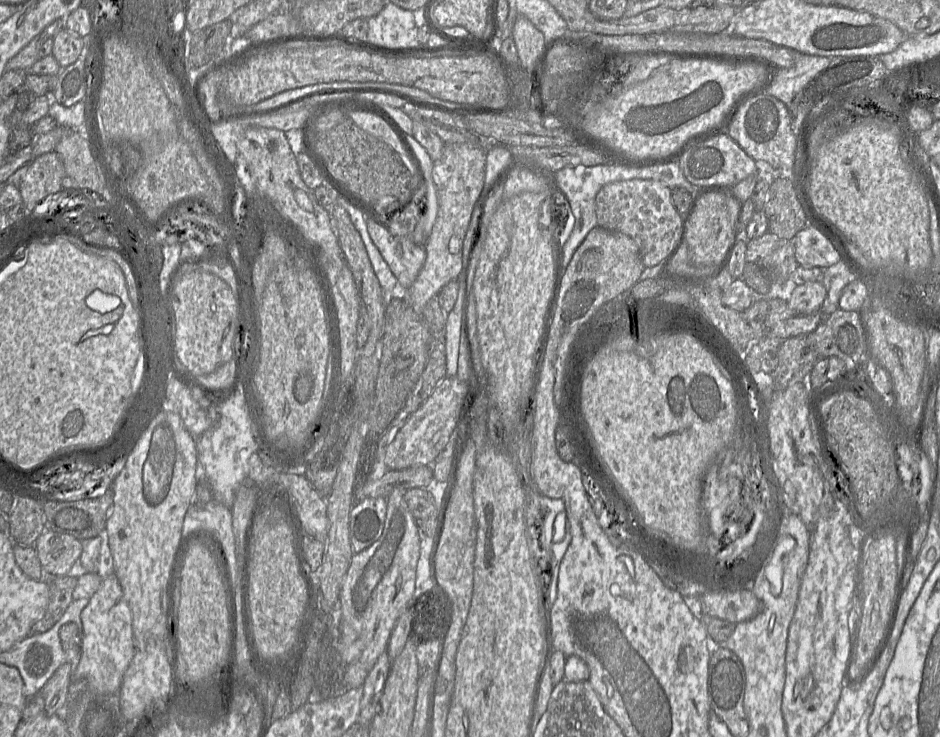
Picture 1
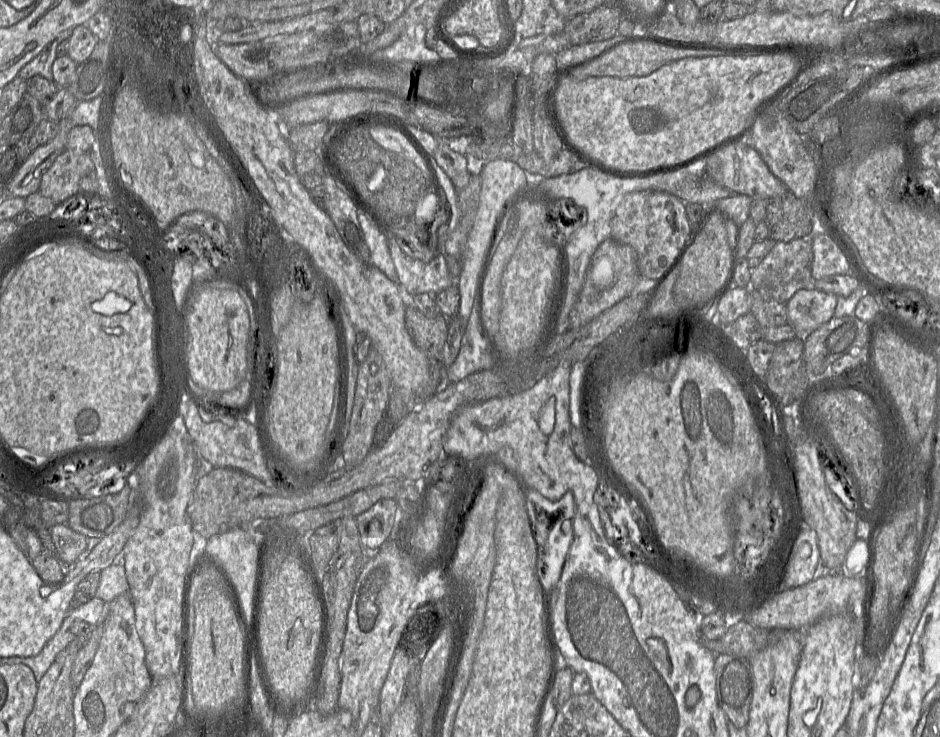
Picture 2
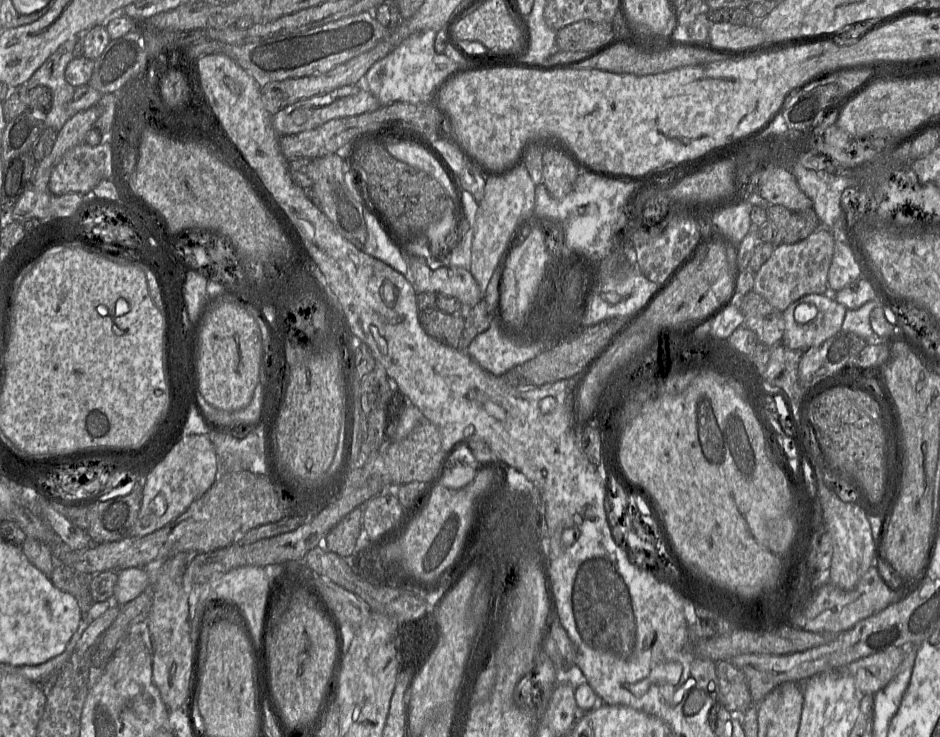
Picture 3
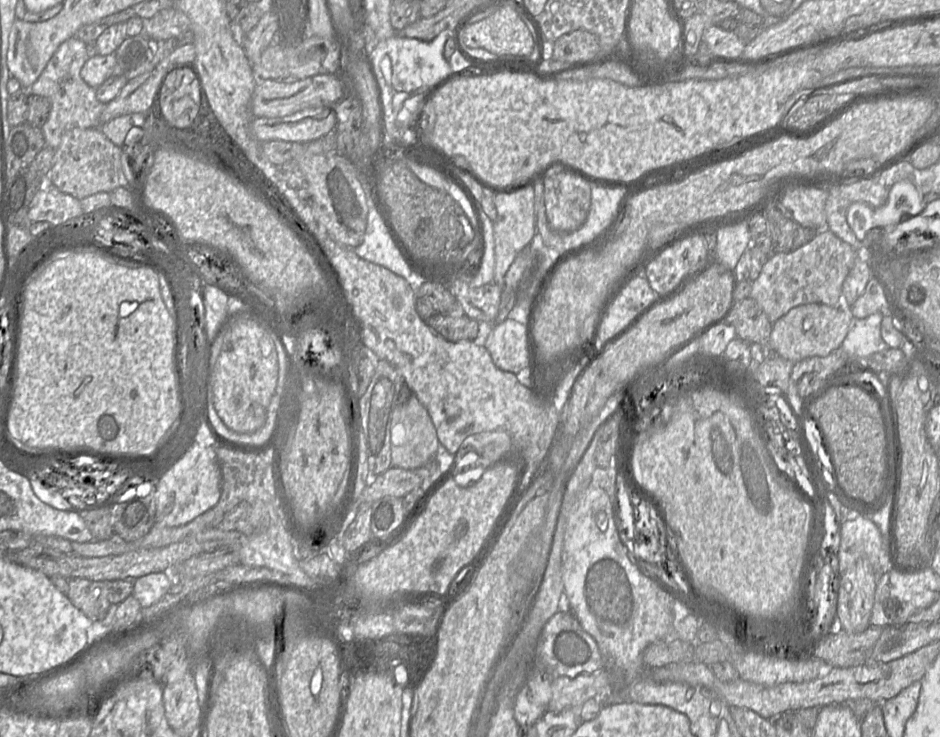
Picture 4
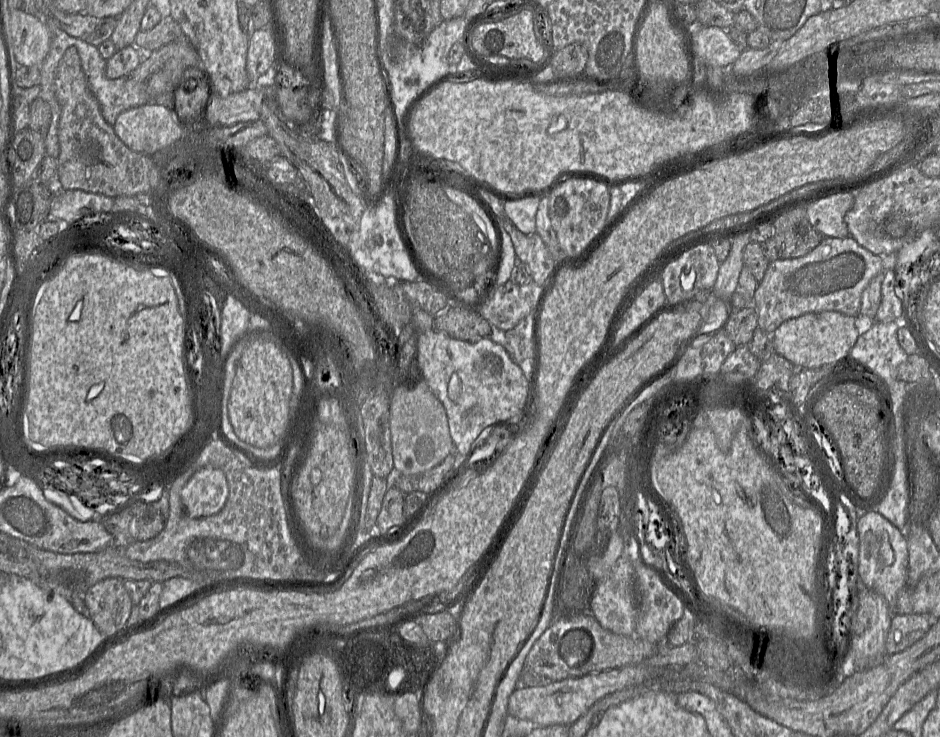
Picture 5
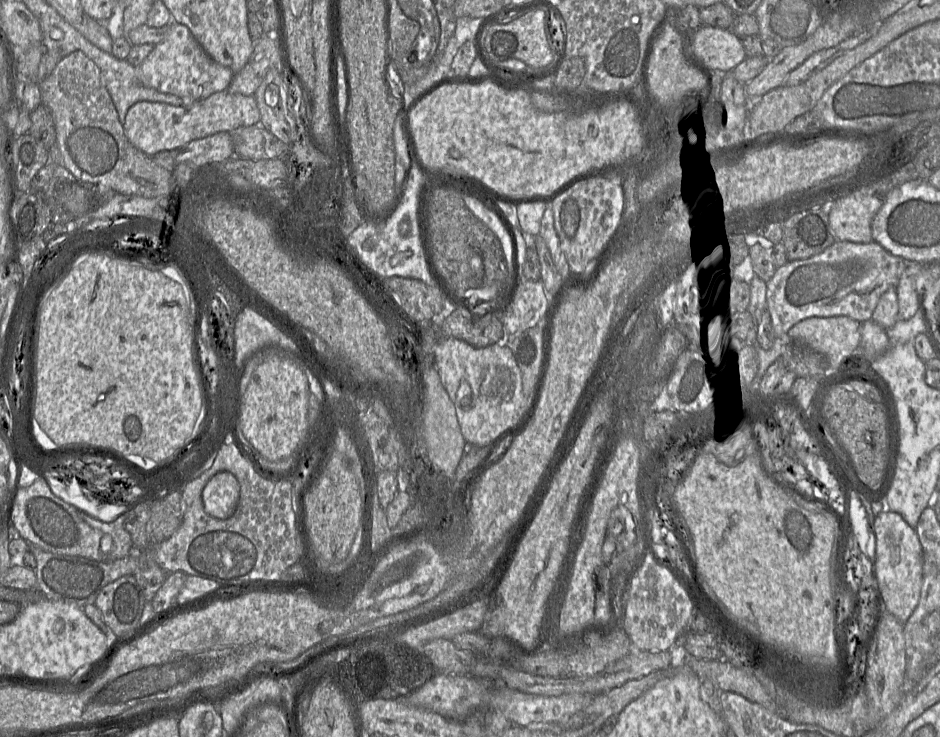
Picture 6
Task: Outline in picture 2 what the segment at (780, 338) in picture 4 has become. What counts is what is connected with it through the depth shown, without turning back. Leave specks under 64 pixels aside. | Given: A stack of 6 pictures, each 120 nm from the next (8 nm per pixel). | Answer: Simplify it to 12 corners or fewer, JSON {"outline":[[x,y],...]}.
{"outline":[[798,290],[786,303],[796,338],[834,317],[837,297]]}

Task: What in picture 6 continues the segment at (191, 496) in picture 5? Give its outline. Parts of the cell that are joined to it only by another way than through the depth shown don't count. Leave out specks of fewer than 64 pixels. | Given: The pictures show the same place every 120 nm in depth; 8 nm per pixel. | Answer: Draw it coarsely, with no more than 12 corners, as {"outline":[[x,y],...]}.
{"outline":[[228,471],[213,475],[202,491],[205,512],[230,518],[239,498]]}

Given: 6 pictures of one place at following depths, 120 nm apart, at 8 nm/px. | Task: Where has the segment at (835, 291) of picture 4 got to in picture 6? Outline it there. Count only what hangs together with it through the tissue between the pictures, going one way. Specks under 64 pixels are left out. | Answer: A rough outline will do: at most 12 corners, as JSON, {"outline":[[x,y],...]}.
{"outline":[[835,241],[776,269],[775,337],[808,318],[871,320],[906,267],[874,241]]}

